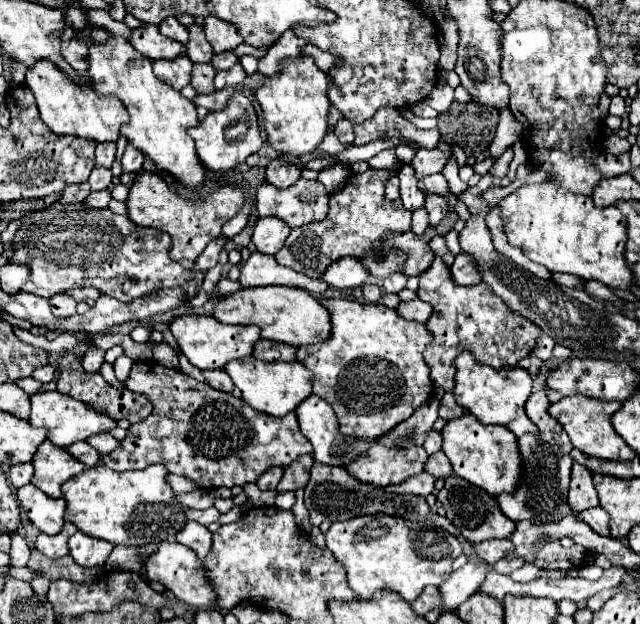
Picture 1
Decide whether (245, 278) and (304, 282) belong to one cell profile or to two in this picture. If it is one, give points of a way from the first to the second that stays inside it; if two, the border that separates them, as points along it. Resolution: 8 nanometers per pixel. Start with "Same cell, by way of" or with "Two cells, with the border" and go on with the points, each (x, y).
Same cell, by way of (275, 272)

